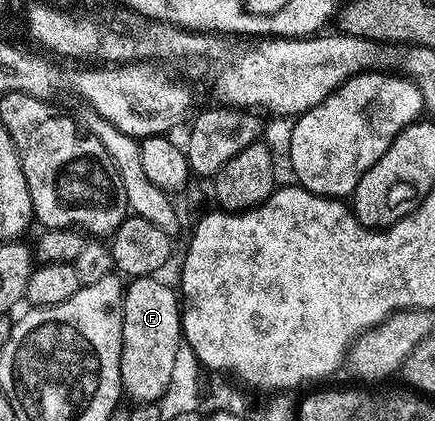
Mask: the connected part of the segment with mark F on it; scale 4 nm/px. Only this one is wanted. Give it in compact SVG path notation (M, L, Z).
M158 276L137 277L126 282L123 290L123 346L121 347L121 383L123 392L135 403L157 403L166 388L176 380L175 364L183 335L181 297Z

